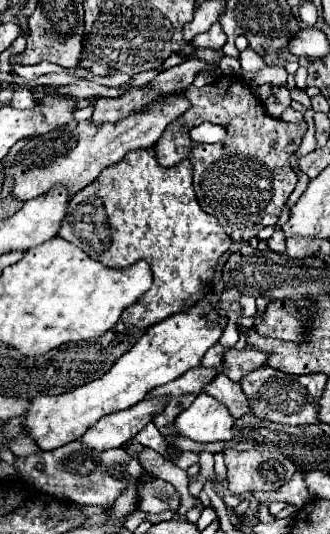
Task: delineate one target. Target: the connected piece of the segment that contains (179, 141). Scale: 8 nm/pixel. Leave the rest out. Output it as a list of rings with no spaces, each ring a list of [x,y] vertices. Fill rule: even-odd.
[[[218,78],[204,88],[188,86],[184,94],[192,106],[170,124],[156,142],[156,160],[164,168],[190,160],[194,168],[194,190],[202,210],[216,216],[232,240],[248,242],[262,228],[278,222],[282,204],[286,204],[296,188],[298,178],[290,168],[288,156],[300,148],[306,122],[290,124],[270,118],[262,102],[254,98],[252,88],[238,78]],[[204,120],[224,126],[226,138],[218,144],[198,144],[190,140],[188,130]]]

